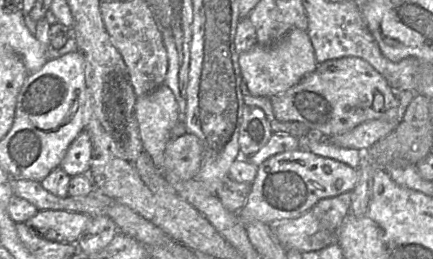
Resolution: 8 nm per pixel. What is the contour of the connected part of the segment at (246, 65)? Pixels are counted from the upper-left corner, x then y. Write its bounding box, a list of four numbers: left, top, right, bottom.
[239,29,318,98]

